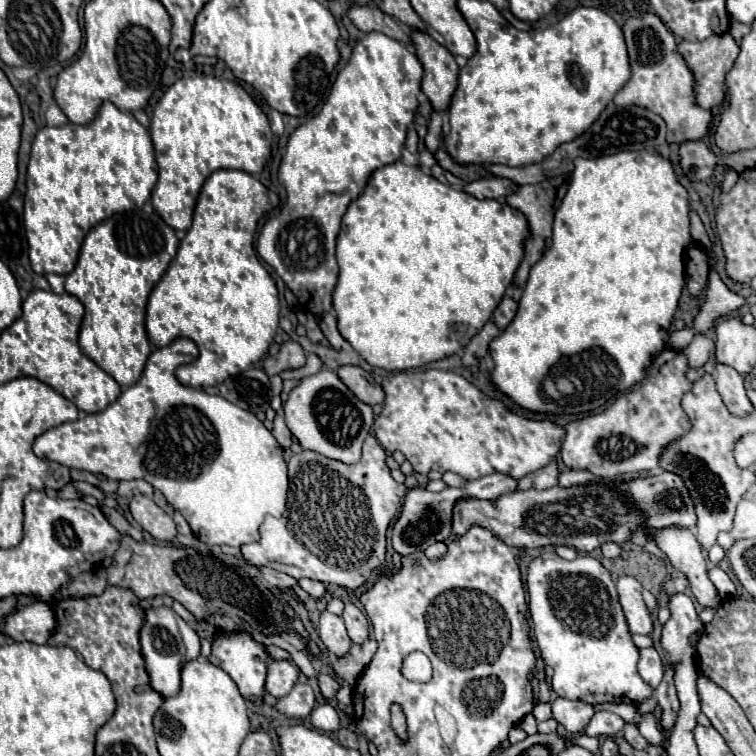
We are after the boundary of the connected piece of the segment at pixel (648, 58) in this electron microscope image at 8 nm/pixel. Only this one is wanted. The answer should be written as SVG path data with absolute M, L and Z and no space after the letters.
M646 13L642 17L630 17L624 25L624 37L630 55L632 77L630 81L616 93L614 103L648 107L664 117L667 125L666 141L681 144L685 141L700 141L710 127L712 111L704 109L696 103L696 77L690 71L688 63L678 51L672 31L664 27L660 17Z

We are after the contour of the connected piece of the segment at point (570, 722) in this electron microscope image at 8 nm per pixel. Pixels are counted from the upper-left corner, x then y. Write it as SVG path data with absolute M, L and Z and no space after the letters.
M554 699L552 701L552 715L554 719L564 725L566 731L570 733L580 733L588 725L588 721L594 715L594 707L582 701L570 701L570 699Z

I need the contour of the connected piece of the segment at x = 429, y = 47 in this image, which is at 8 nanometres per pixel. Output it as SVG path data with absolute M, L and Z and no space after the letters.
M412 31L412 41L416 47L416 55L424 67L422 77L422 91L432 103L432 109L436 113L448 111L452 95L458 87L458 65L454 61L454 55L438 45L430 35Z

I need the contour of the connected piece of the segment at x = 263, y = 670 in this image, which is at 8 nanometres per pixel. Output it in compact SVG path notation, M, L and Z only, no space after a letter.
M238 629L238 631L230 631L230 633L216 633L216 637L212 639L212 653L210 653L208 661L212 665L224 669L234 679L234 683L238 685L244 699L256 701L266 695L268 653L266 653L266 647L262 643L258 643L250 631Z

